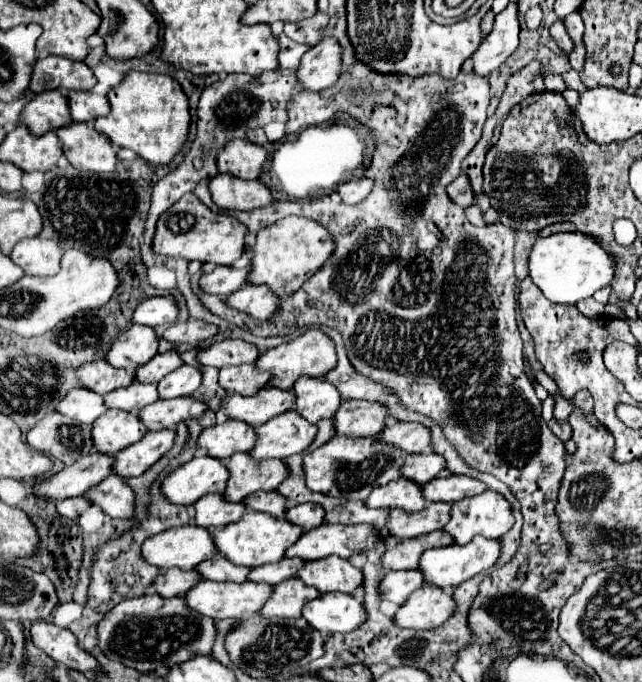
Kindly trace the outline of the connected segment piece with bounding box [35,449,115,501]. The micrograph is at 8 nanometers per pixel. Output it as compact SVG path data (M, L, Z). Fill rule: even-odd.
M93 449L89 455L77 459L71 467L65 467L43 483L35 485L35 493L39 497L55 501L85 495L85 491L89 491L91 487L101 483L101 479L107 479L113 473L113 463L113 455L101 455L101 451Z

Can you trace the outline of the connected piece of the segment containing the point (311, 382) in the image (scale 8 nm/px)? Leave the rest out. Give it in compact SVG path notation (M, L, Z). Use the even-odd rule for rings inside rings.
M301 377L293 389L297 393L295 411L311 423L331 419L341 405L341 393L325 377Z

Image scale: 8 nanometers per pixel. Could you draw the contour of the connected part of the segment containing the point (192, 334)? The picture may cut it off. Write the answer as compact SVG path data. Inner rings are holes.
M185 321L171 325L163 331L163 339L171 343L197 343L205 339L213 339L217 335L217 327L205 321Z

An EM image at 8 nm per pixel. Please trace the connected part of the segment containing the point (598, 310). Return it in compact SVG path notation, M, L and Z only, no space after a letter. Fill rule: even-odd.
M585 299L585 301L579 301L579 311L587 317L599 317L599 315L603 315L605 305L597 303L595 299Z

